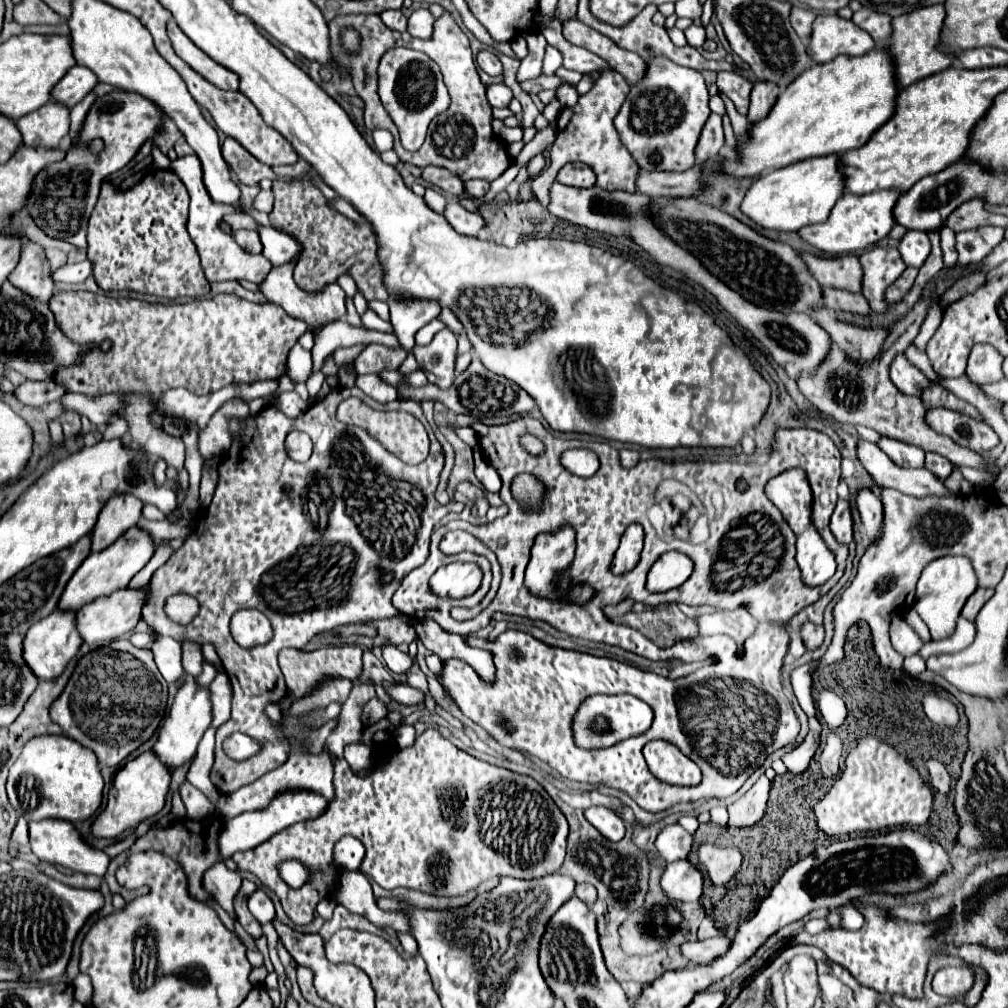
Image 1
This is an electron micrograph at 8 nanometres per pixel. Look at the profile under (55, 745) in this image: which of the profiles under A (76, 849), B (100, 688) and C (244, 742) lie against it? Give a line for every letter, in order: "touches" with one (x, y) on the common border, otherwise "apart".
A: touches (54, 818)
B: touches (84, 747)
C: apart

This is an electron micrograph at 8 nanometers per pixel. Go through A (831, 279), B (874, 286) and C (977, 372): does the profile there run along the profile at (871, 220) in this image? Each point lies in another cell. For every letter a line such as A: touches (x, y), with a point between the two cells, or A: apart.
A: touches (842, 254)
B: touches (866, 248)
C: apart

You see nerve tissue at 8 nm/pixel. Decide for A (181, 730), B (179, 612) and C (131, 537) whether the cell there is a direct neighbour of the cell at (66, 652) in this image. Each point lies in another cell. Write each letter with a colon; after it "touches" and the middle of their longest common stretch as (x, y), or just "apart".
A: apart
B: apart
C: touches (66, 609)

